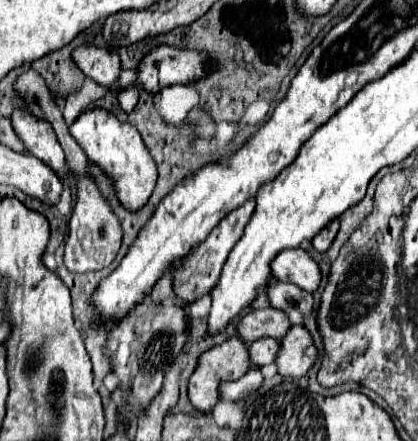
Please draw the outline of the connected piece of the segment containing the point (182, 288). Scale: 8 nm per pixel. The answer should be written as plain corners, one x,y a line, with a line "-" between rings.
250,198
246,204
238,206
234,212
228,212
228,214
222,218
222,222
210,232
210,236
208,236
202,244
198,244
196,250
194,250
190,256
184,258
182,268
178,270
178,274
174,274
174,292
176,292
182,300
194,302
196,298
200,298
202,294
208,294
208,292
214,288
214,284
216,284
216,280
218,280
218,274
220,274
220,270
222,270
222,266
224,266
224,262
226,262
230,250
232,250
234,244
240,240
242,230
244,230
244,226
248,224
248,220
250,220
250,216
252,216
252,212
254,212
254,204
256,204
254,198

